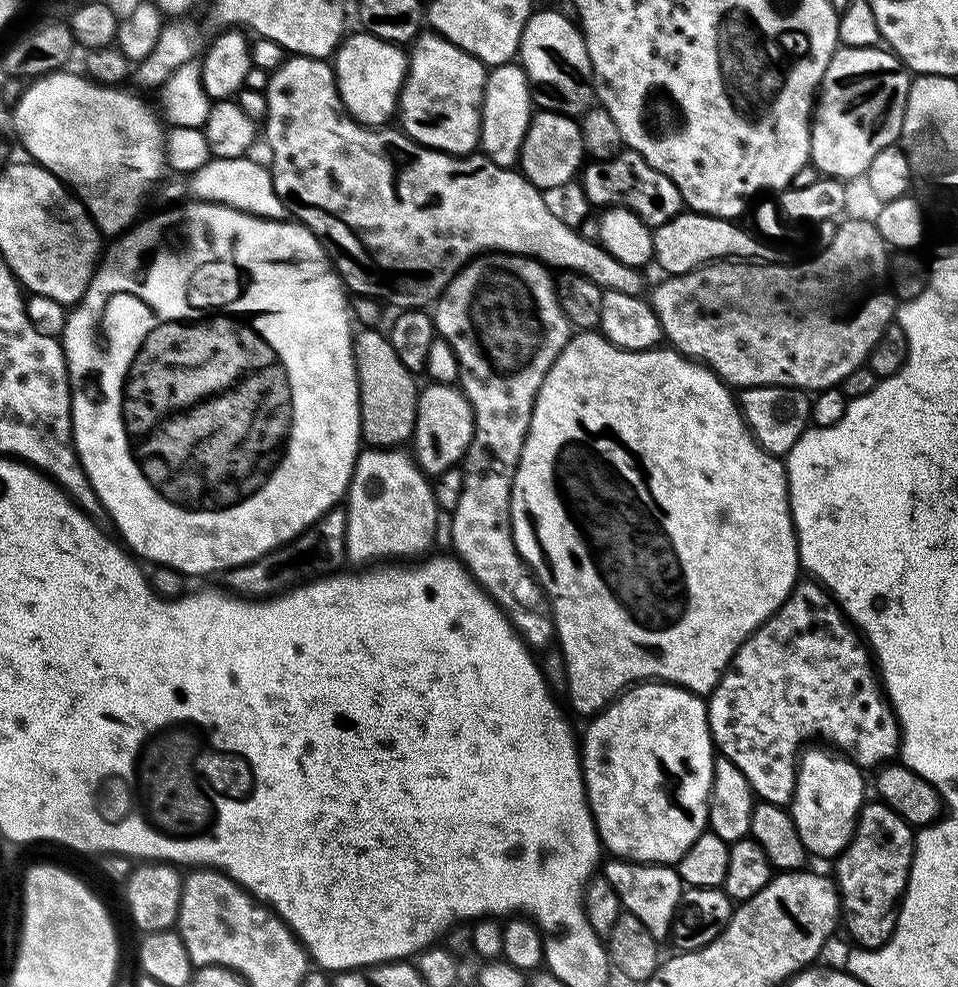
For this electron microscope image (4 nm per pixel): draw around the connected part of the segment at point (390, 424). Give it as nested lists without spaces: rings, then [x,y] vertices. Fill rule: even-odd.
[[[357,331],[352,342],[356,377],[360,383],[360,434],[365,445],[394,448],[411,437],[416,425],[417,377],[394,354],[394,346],[383,331]]]

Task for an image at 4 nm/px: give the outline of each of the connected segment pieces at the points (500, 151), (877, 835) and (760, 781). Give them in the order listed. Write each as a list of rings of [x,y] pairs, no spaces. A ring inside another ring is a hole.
[[[519,63],[497,64],[489,71],[484,87],[484,104],[480,107],[480,141],[483,155],[500,168],[512,168],[519,161],[522,142],[526,138],[528,123],[534,115],[534,92],[528,82],[528,75]]]
[[[882,802],[865,803],[856,819],[856,829],[852,841],[844,847],[844,851],[835,857],[836,876],[834,883],[840,894],[843,927],[848,927],[850,935],[861,948],[881,948],[890,939],[898,922],[898,914],[902,910],[904,892],[908,888],[908,871],[912,868],[914,851],[914,828],[907,824],[890,806]]]
[[[801,583],[798,588],[798,592],[804,595],[804,608],[808,611],[809,622],[812,623],[808,628],[808,633],[806,633],[805,636],[800,636],[799,630],[791,628],[788,624],[776,625],[776,622],[769,622],[760,625],[755,633],[741,644],[739,653],[733,656],[730,663],[727,665],[727,668],[729,667],[728,673],[717,682],[716,689],[712,692],[712,700],[709,699],[707,701],[708,725],[712,731],[713,745],[718,749],[719,755],[730,758],[730,762],[734,762],[734,766],[738,766],[738,770],[742,770],[742,774],[746,774],[746,782],[750,782],[752,791],[757,797],[774,797],[775,803],[781,806],[789,803],[789,785],[780,784],[775,788],[774,785],[768,784],[768,775],[773,772],[776,776],[788,776],[788,778],[795,777],[798,753],[809,742],[815,741],[812,740],[815,736],[821,736],[821,738],[824,739],[821,741],[823,741],[825,745],[831,746],[835,751],[847,756],[848,759],[852,760],[855,764],[859,764],[861,769],[864,770],[869,770],[868,768],[872,767],[872,769],[875,769],[877,766],[891,761],[898,752],[898,721],[896,719],[896,713],[892,711],[888,702],[888,697],[884,694],[867,643],[862,639],[859,631],[857,631],[851,623],[846,622],[845,617],[838,611],[833,597],[829,595],[819,583],[811,583],[812,584]],[[772,684],[778,684],[778,688],[772,689]]]

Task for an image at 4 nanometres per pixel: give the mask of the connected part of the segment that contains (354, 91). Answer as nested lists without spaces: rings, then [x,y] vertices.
[[[372,32],[345,35],[336,47],[330,63],[332,73],[336,75],[336,92],[340,95],[343,111],[360,124],[379,128],[387,125],[391,116],[393,119],[397,115],[400,91],[408,73],[408,57],[405,49],[388,41],[391,39]]]

